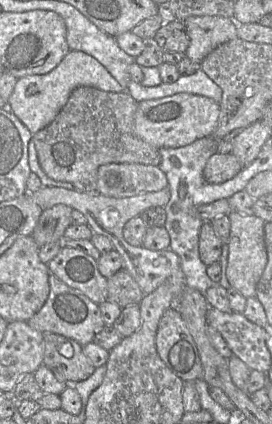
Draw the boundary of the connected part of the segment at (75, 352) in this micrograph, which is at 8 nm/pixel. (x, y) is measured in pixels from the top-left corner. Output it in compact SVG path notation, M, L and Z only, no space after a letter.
M44 333L43 364L67 386L86 380L95 371L84 354L83 346L74 339L56 333Z

